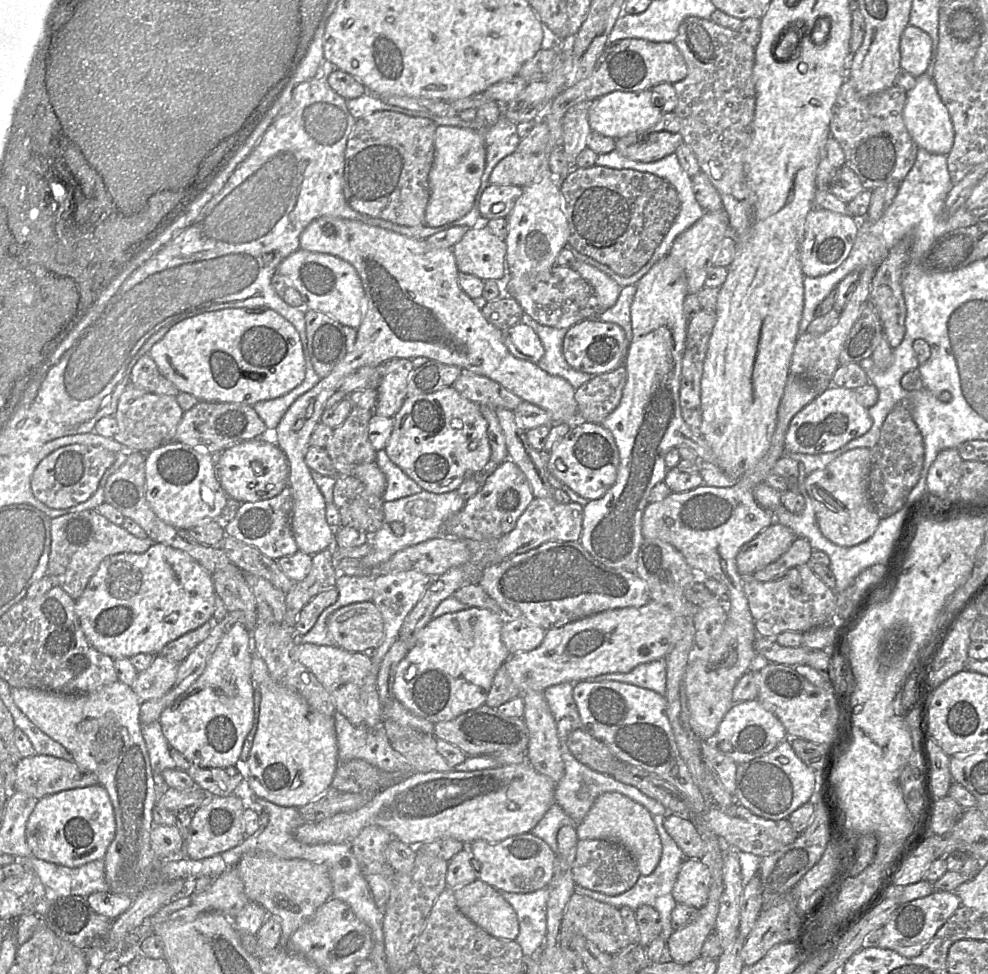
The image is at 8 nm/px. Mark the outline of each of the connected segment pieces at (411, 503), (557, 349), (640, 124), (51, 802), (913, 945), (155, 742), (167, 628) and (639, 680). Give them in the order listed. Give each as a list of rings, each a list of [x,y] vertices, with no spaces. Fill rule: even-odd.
[[[422,490],[418,494],[394,501],[384,501],[383,524],[374,534],[367,534],[367,543],[371,544],[372,550],[360,560],[369,567],[376,567],[400,550],[438,536],[445,536],[443,535],[445,522],[459,512],[464,504],[464,499],[459,496],[456,490],[441,494]]]
[[[530,321],[530,325],[538,334],[544,347],[544,355],[537,363],[538,366],[553,376],[567,380],[574,389],[586,383],[592,375],[572,368],[563,355],[563,339],[567,333],[566,328],[555,328]]]
[[[651,89],[638,92],[613,91],[594,100],[588,112],[591,130],[615,140],[653,127],[661,116],[662,111],[652,104]]]
[[[99,783],[42,797],[26,825],[26,841],[33,856],[70,868],[104,859],[115,833],[113,805],[107,790]]]
[[[934,891],[923,898],[903,903],[892,913],[884,925],[884,933],[876,946],[893,950],[907,958],[916,957],[960,906],[961,900],[953,891]]]
[[[159,721],[142,724],[142,735],[149,753],[157,795],[163,794],[168,788],[162,772],[166,769],[177,768],[171,757],[171,746],[166,740]]]
[[[154,543],[144,553],[123,552],[103,559],[82,595],[75,600],[75,611],[89,643],[115,660],[139,653],[159,654],[166,644],[206,623],[214,614],[215,598],[211,573],[188,553]]]
[[[664,658],[636,666],[628,673],[609,673],[592,677],[587,682],[616,681],[652,690],[665,697],[666,667]]]

